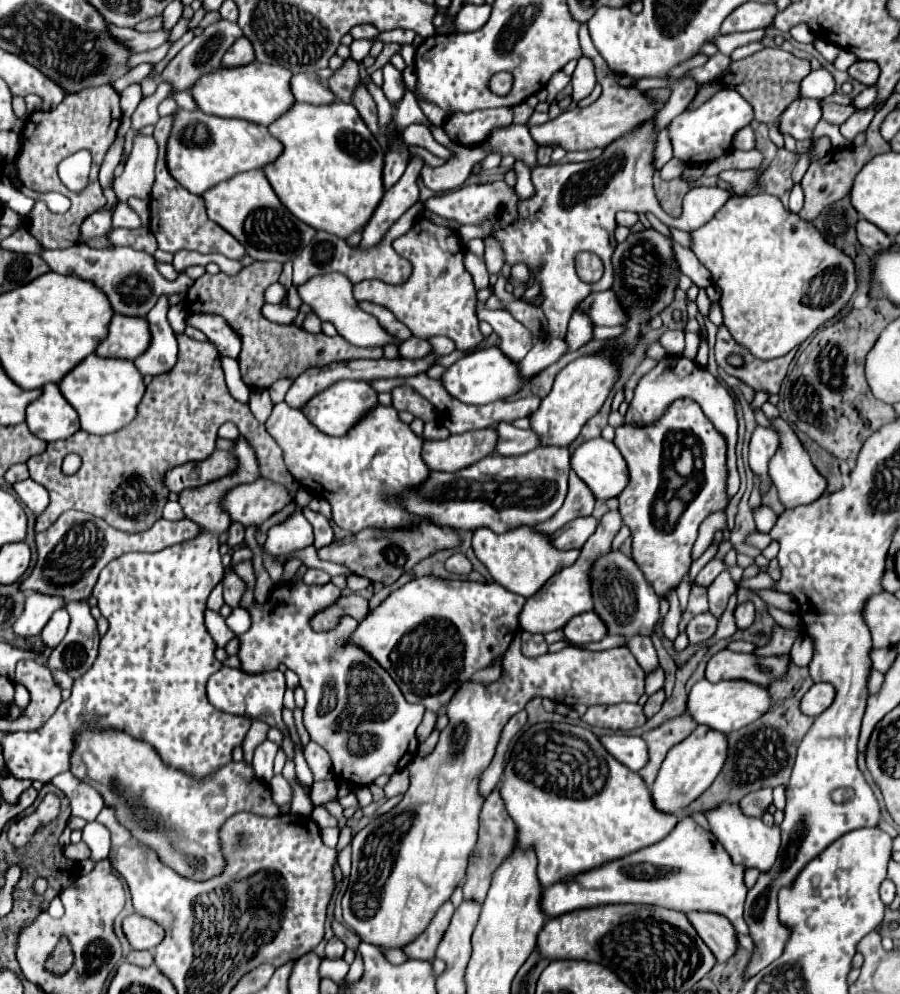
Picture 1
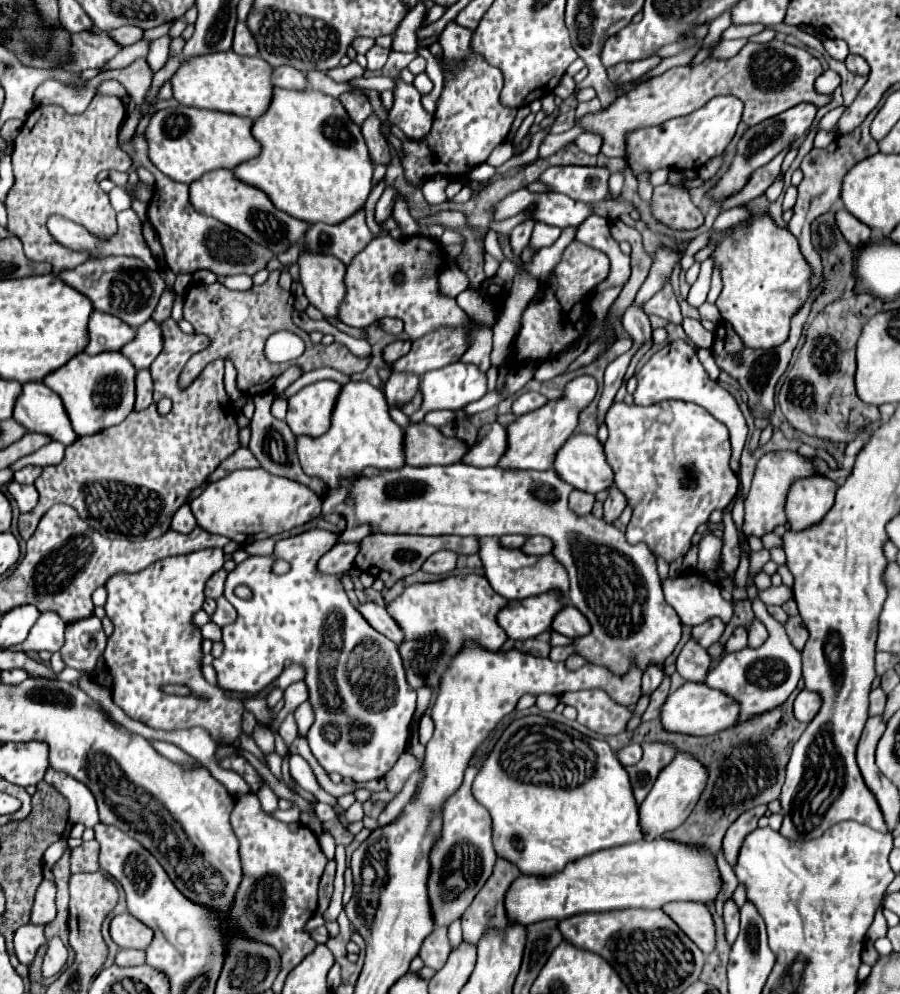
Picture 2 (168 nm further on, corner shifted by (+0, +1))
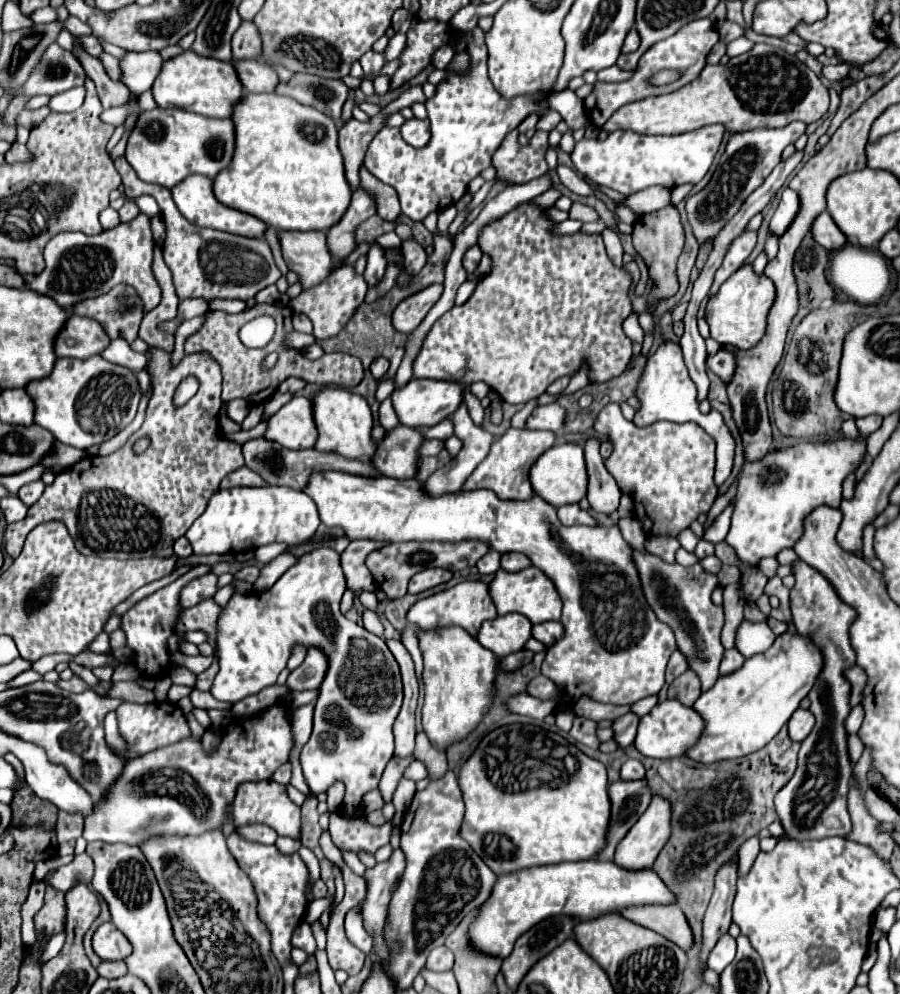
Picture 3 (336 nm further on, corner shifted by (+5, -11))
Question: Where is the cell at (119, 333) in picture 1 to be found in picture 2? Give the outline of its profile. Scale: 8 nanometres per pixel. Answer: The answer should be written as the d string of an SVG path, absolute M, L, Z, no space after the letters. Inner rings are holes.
M95 310L89 320L89 344L85 348L87 354L101 354L105 350L121 350L127 342L135 338L135 328L127 326L119 318L111 314L103 314Z

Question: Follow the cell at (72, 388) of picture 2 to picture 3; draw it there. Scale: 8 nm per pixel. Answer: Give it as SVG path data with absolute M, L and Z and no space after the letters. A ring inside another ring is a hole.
M92 356L86 360L56 358L52 374L42 380L28 382L26 392L34 402L34 424L50 430L56 436L56 440L60 440L62 444L68 444L80 450L90 450L92 446L106 442L108 438L116 436L122 428L126 428L136 416L136 408L142 396L136 380L136 372L124 366L106 362L102 356Z

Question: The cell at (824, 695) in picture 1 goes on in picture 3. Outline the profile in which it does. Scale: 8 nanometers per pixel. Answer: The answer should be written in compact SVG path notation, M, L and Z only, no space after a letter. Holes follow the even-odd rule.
M798 708L792 718L788 720L788 736L794 740L794 742L802 742L810 730L814 726L814 714L810 710L802 710Z

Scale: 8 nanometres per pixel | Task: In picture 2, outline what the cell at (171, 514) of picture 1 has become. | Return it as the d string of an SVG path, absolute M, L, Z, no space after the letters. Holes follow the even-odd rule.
M183 504L175 514L173 514L173 520L171 520L171 528L173 530L179 530L179 532L191 532L193 528L195 528L195 524L197 524L197 520L195 520L195 516L191 514L191 508L189 508L189 504Z

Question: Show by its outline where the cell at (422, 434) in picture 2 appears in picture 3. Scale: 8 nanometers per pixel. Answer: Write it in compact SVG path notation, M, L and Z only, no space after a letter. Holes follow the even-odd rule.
M396 426L392 430L386 430L382 442L378 444L372 466L390 478L406 480L414 478L416 474L416 458L418 458L418 446L422 444L422 434L408 426Z

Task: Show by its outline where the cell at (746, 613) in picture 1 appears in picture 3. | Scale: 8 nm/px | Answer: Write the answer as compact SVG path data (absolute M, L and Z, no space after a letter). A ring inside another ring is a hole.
M736 648L726 650L726 652L724 652L724 658L722 658L722 664L720 664L720 674L722 674L722 676L732 674L732 672L736 672L738 668L742 668L744 662L746 662L746 658L744 658Z

